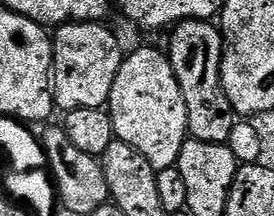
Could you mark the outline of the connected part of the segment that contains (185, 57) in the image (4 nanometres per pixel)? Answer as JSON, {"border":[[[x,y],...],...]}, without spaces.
{"border":[[[189,20],[179,23],[171,34],[172,43],[166,46],[166,53],[174,68],[178,88],[182,88],[182,100],[186,100],[189,135],[207,142],[227,143],[238,115],[230,100],[226,100],[226,92],[222,88],[220,65],[224,55],[224,37],[220,34],[219,25],[208,20]]]}

